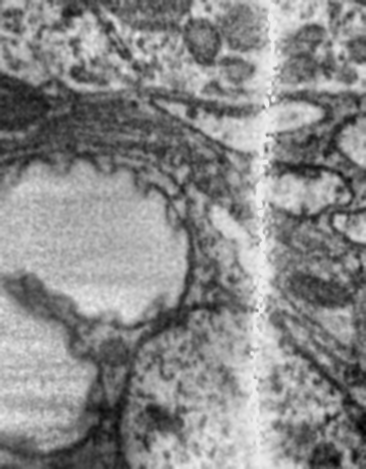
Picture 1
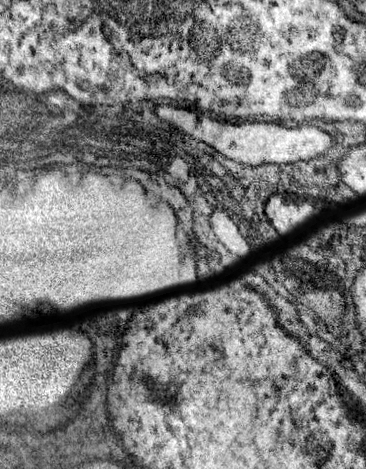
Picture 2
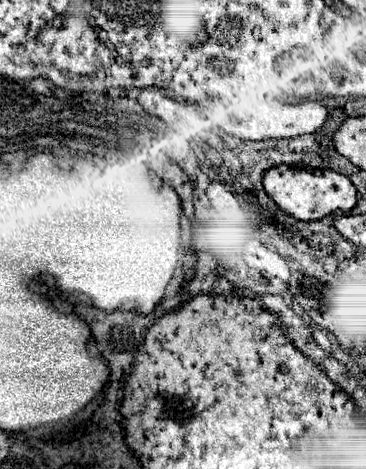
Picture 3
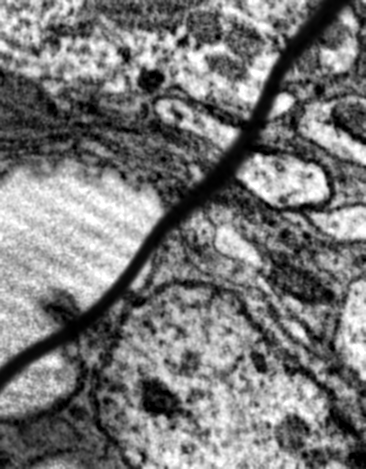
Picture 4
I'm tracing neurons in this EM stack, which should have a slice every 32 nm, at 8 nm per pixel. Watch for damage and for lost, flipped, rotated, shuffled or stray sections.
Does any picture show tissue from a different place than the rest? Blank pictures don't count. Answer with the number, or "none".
none

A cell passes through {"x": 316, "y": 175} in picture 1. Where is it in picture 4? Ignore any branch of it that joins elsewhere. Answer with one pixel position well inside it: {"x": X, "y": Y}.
{"x": 280, "y": 181}

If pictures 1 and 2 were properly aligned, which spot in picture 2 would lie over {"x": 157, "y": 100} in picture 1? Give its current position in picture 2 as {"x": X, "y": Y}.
{"x": 163, "y": 110}

